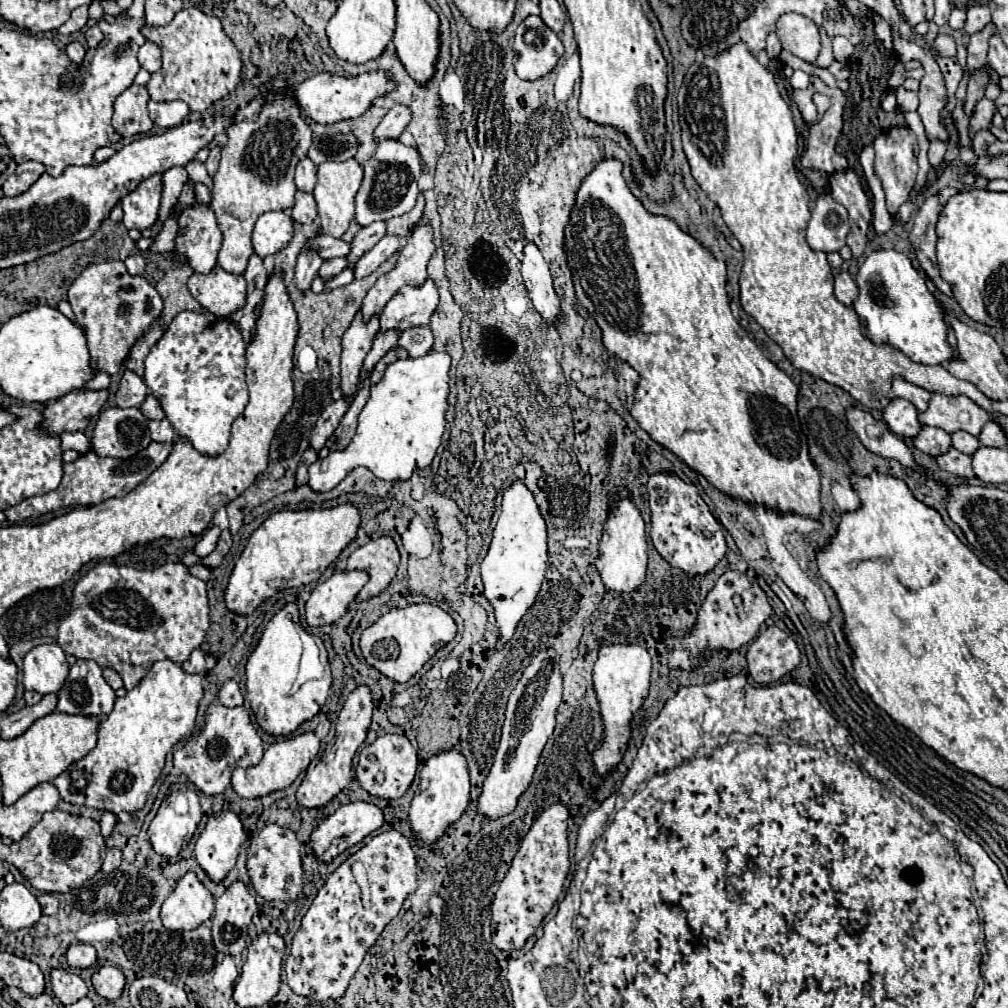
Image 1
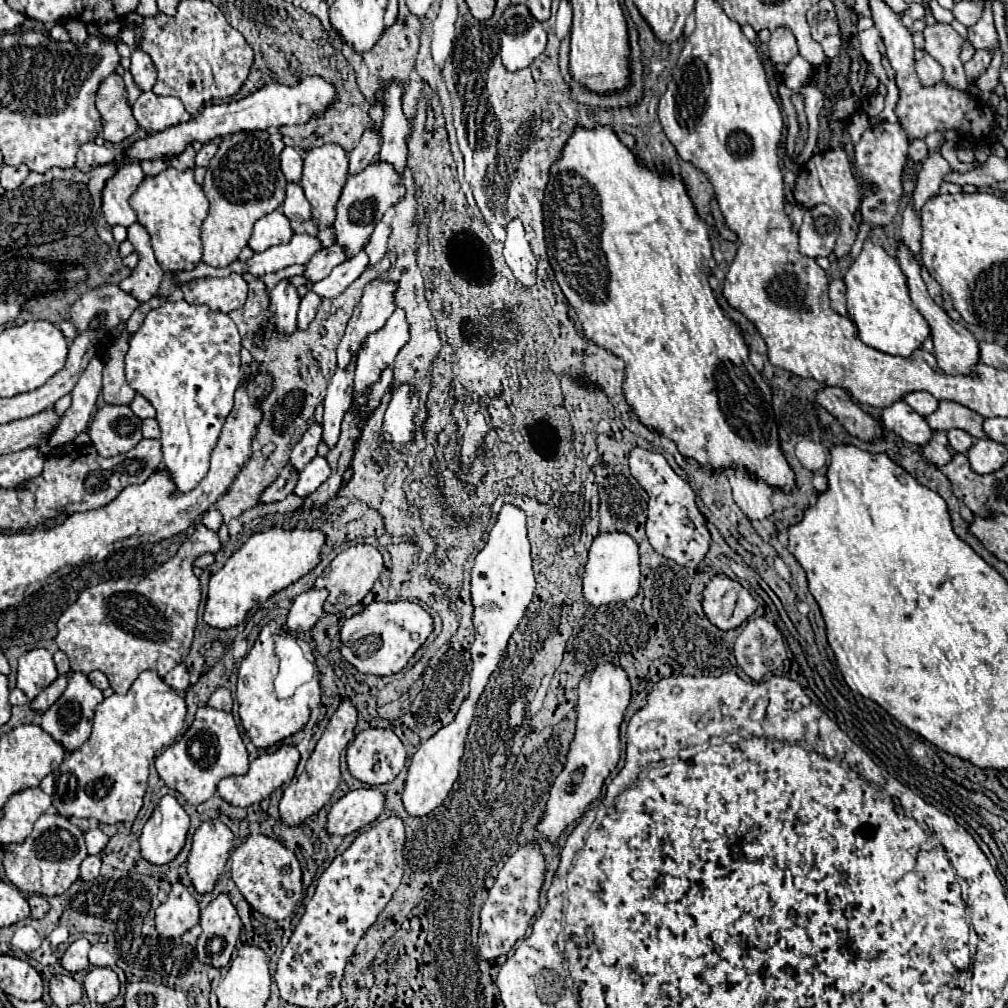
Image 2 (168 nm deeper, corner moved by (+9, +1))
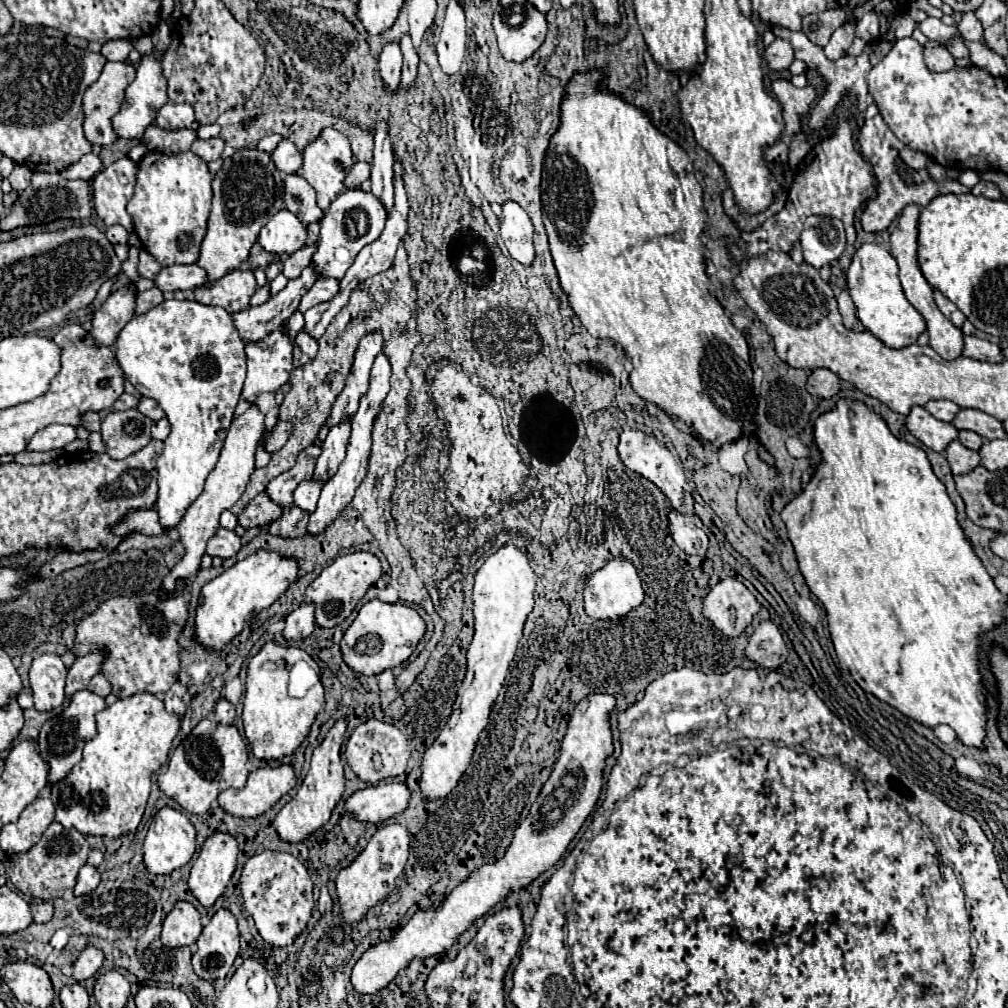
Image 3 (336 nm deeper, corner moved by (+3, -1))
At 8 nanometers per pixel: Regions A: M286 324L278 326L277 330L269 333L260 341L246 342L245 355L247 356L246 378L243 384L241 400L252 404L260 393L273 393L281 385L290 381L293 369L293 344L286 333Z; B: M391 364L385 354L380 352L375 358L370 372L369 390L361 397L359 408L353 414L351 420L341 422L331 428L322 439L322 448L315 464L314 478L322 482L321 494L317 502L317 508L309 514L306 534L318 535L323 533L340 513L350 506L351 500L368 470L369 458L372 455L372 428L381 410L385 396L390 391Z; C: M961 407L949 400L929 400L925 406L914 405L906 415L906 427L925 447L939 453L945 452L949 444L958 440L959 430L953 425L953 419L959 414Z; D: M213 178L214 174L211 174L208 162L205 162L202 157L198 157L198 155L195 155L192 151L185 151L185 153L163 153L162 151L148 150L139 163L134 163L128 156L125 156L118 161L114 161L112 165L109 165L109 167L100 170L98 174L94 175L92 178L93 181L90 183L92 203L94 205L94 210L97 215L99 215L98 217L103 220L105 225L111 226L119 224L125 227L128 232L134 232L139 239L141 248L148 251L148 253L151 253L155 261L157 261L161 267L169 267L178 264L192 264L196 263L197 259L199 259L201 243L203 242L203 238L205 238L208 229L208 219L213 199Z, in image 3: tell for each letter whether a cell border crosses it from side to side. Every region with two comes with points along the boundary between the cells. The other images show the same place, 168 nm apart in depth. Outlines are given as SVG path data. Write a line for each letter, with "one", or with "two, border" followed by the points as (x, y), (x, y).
A: one
B: two, border (350, 420), (350, 431), (345, 445), (345, 454), (337, 470), (324, 484)
C: two, border (925, 406), (936, 418), (951, 422)
D: two, border (137, 163), (132, 195), (125, 208), (132, 218), (133, 231)

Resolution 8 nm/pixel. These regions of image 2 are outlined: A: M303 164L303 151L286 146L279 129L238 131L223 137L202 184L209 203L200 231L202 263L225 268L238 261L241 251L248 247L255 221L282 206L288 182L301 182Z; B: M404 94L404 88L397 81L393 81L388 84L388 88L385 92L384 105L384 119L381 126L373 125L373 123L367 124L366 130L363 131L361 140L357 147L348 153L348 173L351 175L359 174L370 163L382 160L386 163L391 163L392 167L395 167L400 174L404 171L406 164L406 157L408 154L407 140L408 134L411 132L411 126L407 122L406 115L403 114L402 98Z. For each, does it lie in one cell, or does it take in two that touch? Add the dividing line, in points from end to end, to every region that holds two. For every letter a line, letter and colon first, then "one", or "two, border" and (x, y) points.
A: two, border (285, 145), (279, 154), (279, 166), (282, 174), (288, 181)
B: two, border (381, 126), (382, 141), (379, 144), (378, 150), (378, 157), (380, 159)

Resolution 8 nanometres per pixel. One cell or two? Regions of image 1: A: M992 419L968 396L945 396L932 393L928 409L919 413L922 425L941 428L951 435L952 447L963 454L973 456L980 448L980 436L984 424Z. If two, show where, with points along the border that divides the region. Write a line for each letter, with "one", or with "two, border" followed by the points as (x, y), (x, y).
A: two, border (951, 435), (954, 431), (963, 430), (976, 436)

